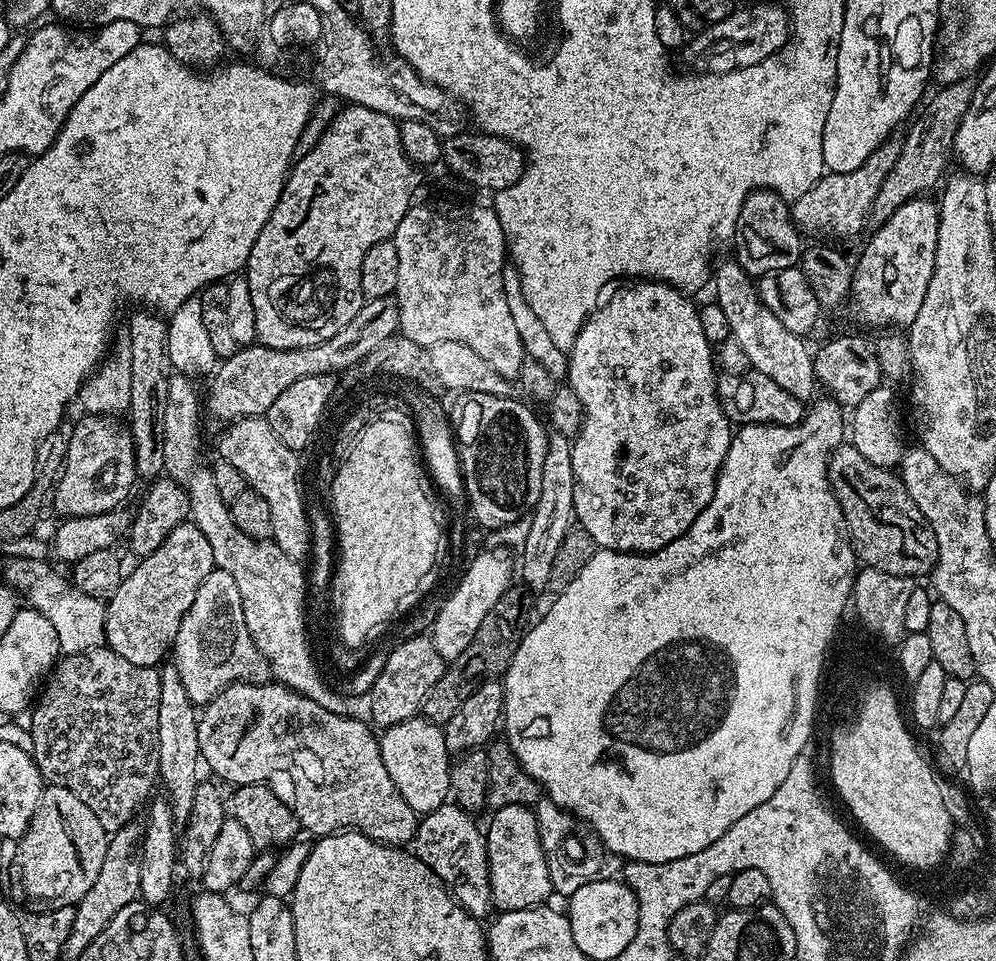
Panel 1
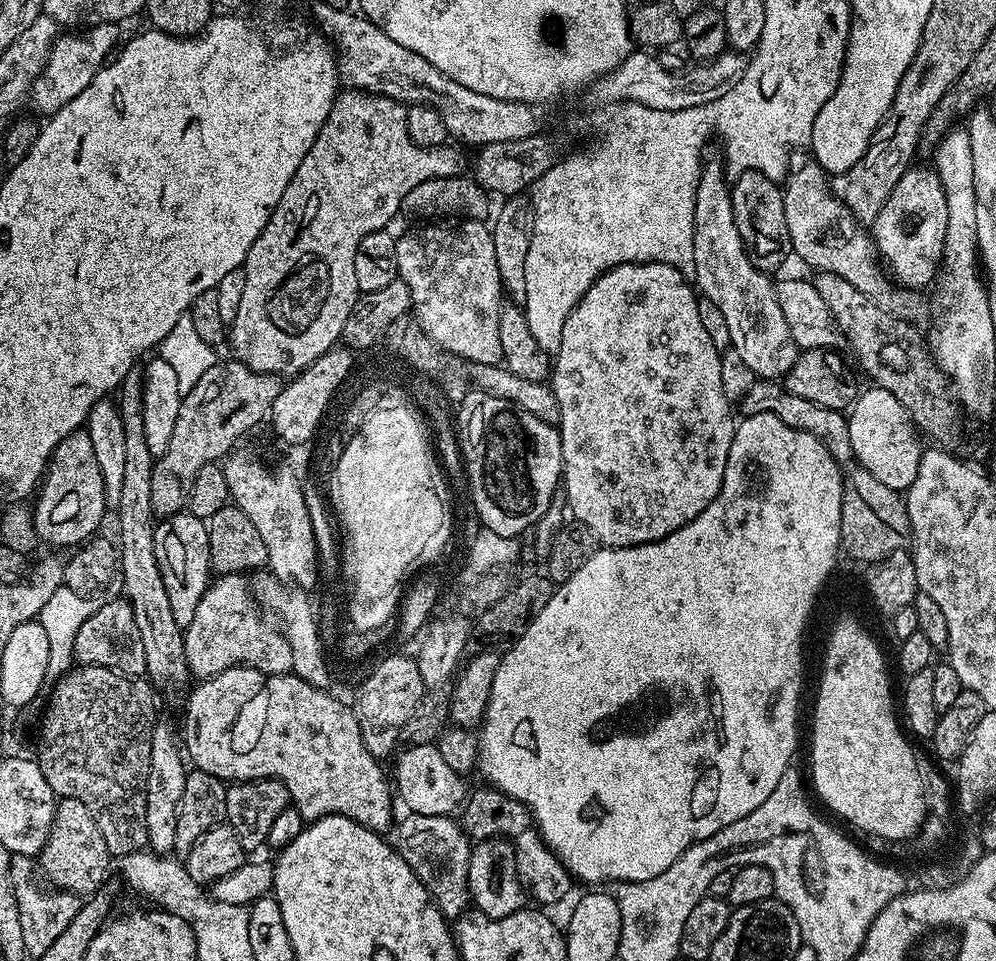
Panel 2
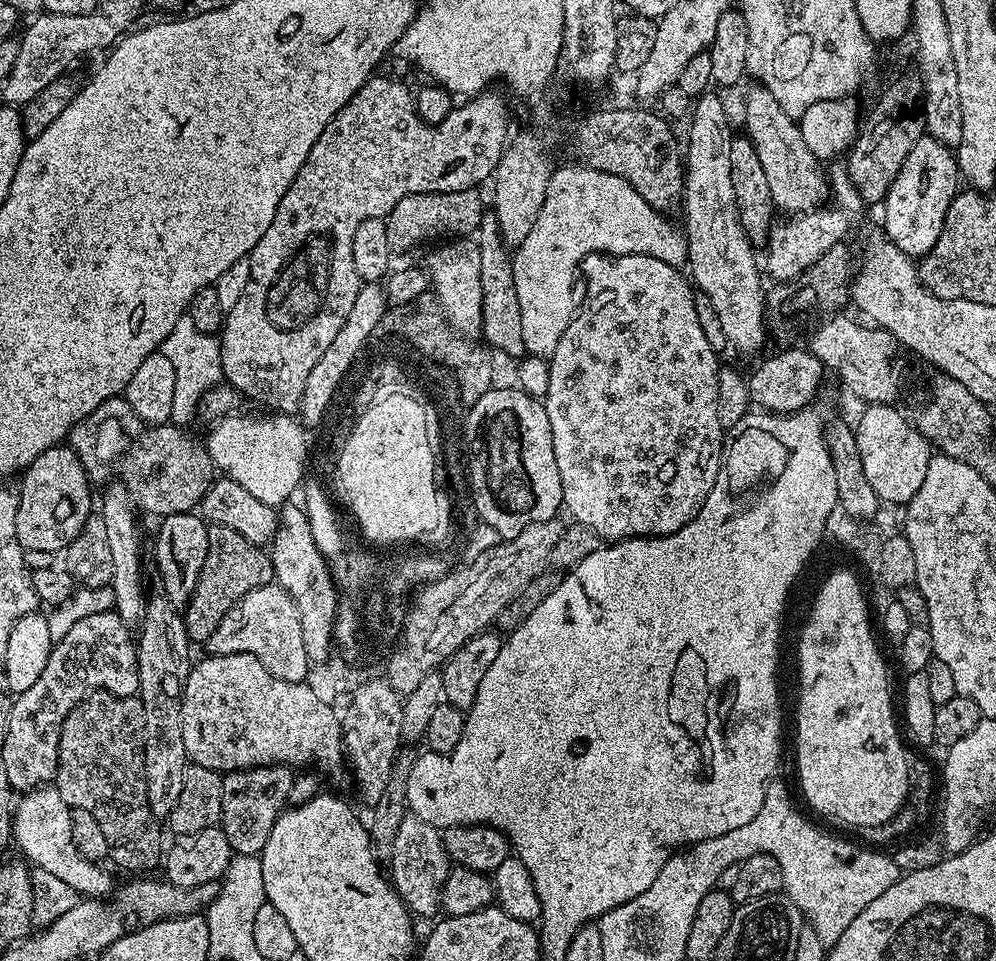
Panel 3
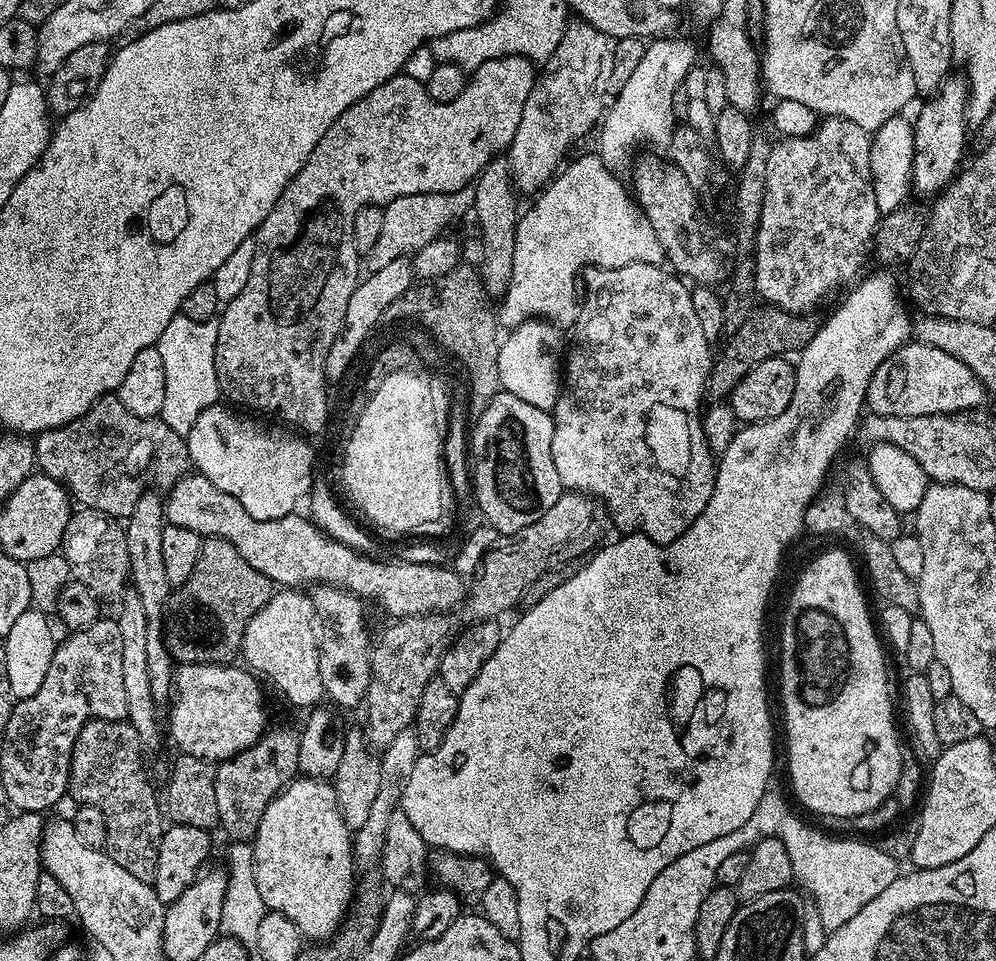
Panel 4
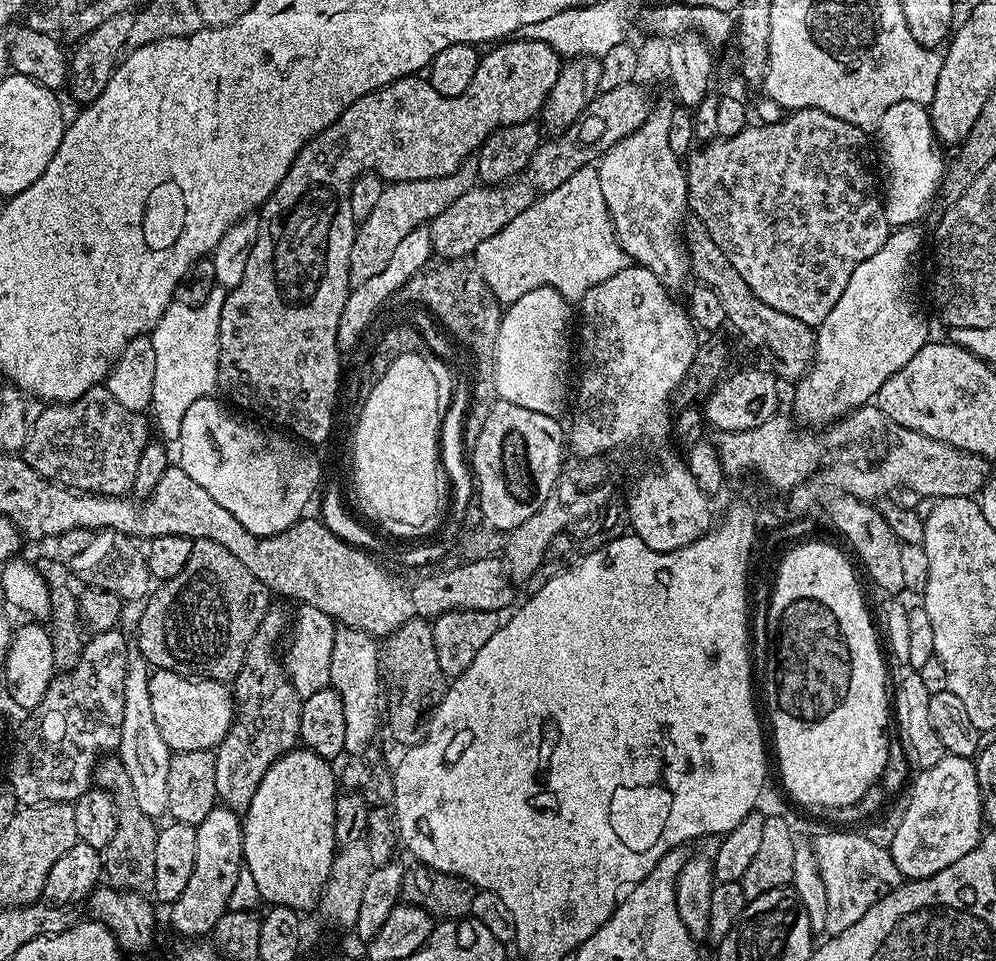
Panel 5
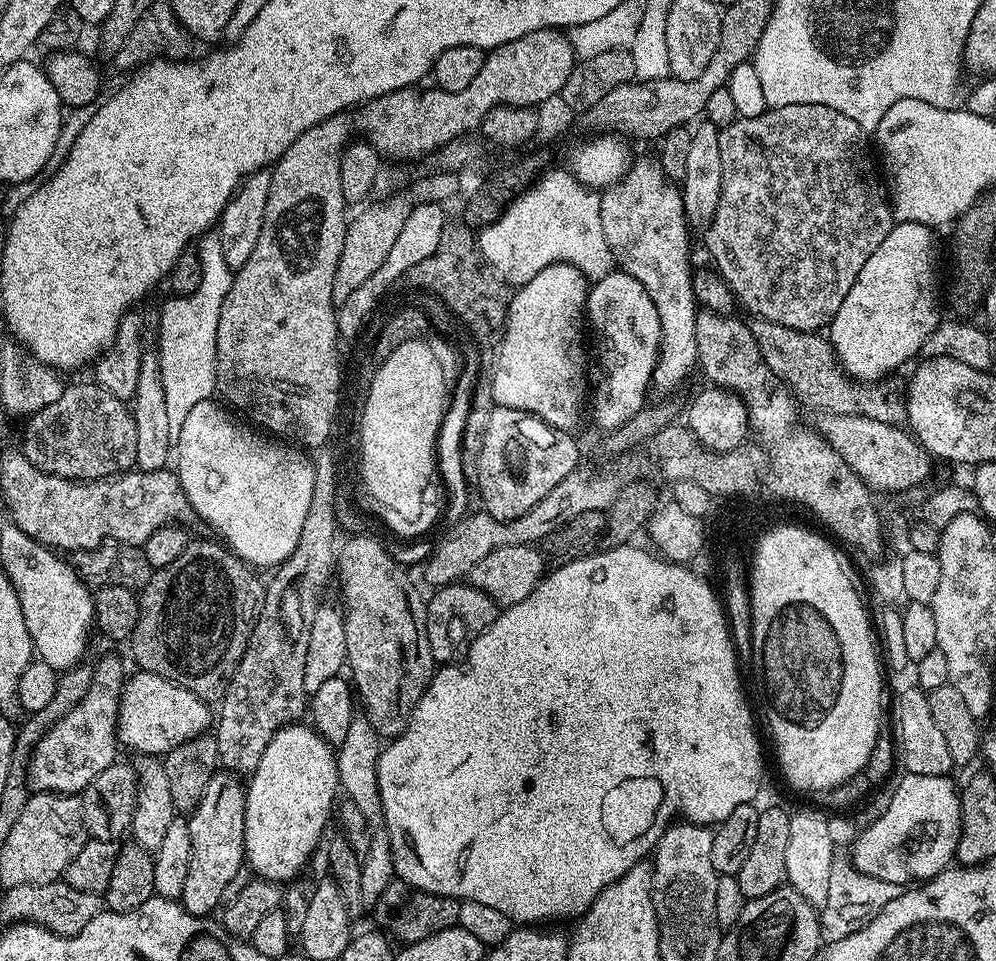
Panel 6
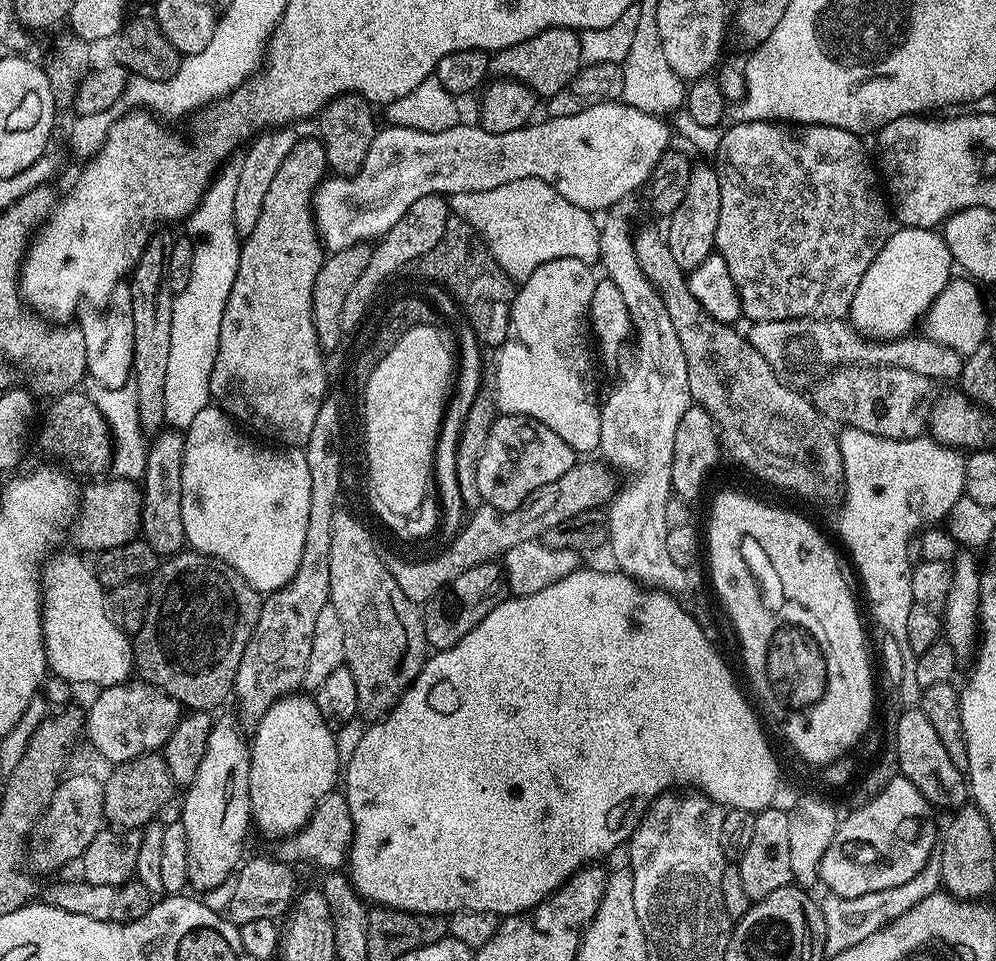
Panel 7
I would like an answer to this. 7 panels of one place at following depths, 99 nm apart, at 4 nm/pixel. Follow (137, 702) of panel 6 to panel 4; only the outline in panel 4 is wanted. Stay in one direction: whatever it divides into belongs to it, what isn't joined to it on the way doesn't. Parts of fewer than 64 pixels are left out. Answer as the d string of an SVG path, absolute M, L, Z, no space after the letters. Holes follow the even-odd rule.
M235 663L227 664L181 664L174 672L174 699L171 701L170 709L172 708L172 717L168 720L168 728L172 731L172 740L180 747L179 751L186 756L194 758L202 758L203 760L211 760L219 762L228 760L232 756L237 756L242 750L246 750L251 744L260 740L266 729L269 727L268 712L264 709L264 692L260 689L261 681L247 667L239 666L235 668Z

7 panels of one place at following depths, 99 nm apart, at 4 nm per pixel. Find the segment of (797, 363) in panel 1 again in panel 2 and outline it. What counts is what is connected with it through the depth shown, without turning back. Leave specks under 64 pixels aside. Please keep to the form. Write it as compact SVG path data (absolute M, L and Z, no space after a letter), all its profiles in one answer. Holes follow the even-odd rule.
M709 157L701 167L698 190L695 192L694 212L694 284L700 296L710 298L726 318L734 350L758 378L776 380L787 376L794 366L798 349L788 329L786 314L776 301L776 284L767 272L760 272L745 252L741 234L734 223L731 187L725 165L719 158Z

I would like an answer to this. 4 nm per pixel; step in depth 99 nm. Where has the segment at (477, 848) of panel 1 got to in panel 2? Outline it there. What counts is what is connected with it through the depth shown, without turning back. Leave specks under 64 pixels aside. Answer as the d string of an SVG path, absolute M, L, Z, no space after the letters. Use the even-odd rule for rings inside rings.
M411 812L405 817L396 828L396 831L398 830L397 852L426 886L445 919L459 919L471 901L468 880L472 842L460 827L459 821L451 815L422 815Z

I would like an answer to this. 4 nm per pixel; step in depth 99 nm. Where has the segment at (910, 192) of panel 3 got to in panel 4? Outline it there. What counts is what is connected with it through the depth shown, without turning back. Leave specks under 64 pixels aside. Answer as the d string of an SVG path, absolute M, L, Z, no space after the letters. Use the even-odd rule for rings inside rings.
M952 74L936 89L934 95L914 116L914 162L911 191L920 196L935 197L956 179L961 171L964 143L968 140L968 82L963 75Z

